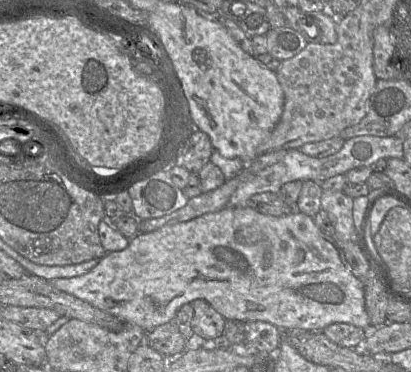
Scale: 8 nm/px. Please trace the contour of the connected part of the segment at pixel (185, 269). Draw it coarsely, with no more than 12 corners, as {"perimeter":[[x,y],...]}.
{"perimeter":[[226,206],[49,281],[145,332],[208,302],[372,329],[302,212]]}

